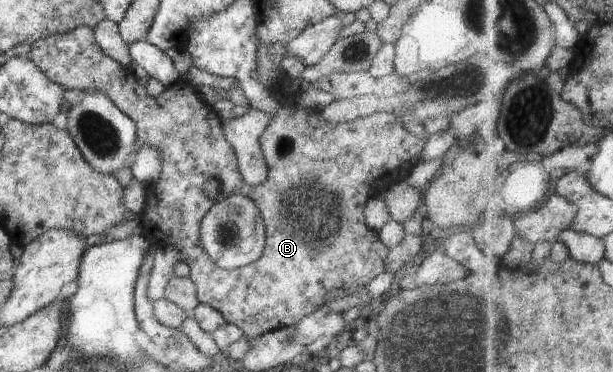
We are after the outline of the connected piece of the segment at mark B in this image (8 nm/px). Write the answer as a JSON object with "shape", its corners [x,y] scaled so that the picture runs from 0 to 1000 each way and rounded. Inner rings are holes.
{"shape":[[[139,70],[57,110],[47,142],[36,148],[59,175],[80,218],[91,218],[106,242],[168,245],[220,331],[227,392],[243,390],[259,406],[263,470],[256,492],[240,505],[238,559],[230,578],[233,634],[263,669],[271,659],[285,659],[310,723],[308,747],[318,758],[323,809],[357,836],[367,866],[393,884],[406,917],[432,895],[485,874],[520,828],[533,825],[543,841],[561,841],[569,831],[595,825],[605,809],[599,793],[599,763],[620,734],[631,734],[628,702],[635,669],[618,642],[617,624],[594,594],[594,556],[628,505],[666,476],[667,460],[688,430],[690,392],[690,379],[667,358],[644,306],[635,301],[610,304],[592,320],[546,336],[524,325],[517,301],[488,293],[480,277],[485,258],[475,258],[455,228],[458,204],[452,185],[468,151],[467,118],[447,116],[440,124],[429,110],[421,116],[423,218],[457,280],[455,304],[440,309],[439,341],[424,368],[424,401],[437,468],[436,481],[418,500],[396,487],[387,449],[387,419],[367,374],[361,320],[349,306],[343,282],[323,280],[316,231],[307,218],[292,212],[256,261],[240,255],[238,231],[227,226],[215,185],[181,159],[155,110],[152,75]],[[344,481],[361,497],[361,513],[351,535],[341,535],[331,513],[334,492]],[[380,522],[398,524],[419,551],[432,608],[434,642],[429,680],[419,702],[400,718],[367,726],[347,707],[331,675],[328,597],[351,546]],[[543,777],[566,777],[566,793],[550,798],[546,809],[532,806],[533,788]]]}

